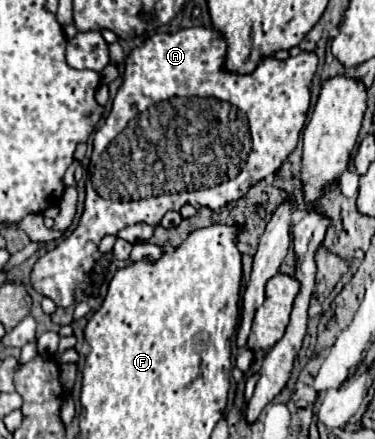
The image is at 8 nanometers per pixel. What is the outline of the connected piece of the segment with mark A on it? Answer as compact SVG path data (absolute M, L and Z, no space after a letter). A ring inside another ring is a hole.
M199 26L199 28L185 28L175 34L155 34L149 40L145 40L143 46L135 48L129 54L125 64L123 84L113 100L113 108L105 124L95 132L93 138L93 156L89 164L85 210L79 218L79 224L53 250L39 256L39 260L31 268L31 286L41 296L51 298L57 306L63 308L73 306L75 286L81 280L85 280L85 276L93 270L95 266L93 254L97 252L103 236L117 234L119 230L137 222L159 224L165 212L181 210L181 206L185 206L187 202L197 208L205 206L211 210L235 202L241 196L245 196L253 184L277 172L279 166L287 160L287 156L295 150L299 132L305 126L311 104L309 86L317 70L317 56L313 52L301 52L297 54L297 58L287 58L285 62L279 62L277 58L269 56L261 60L261 64L253 74L241 76L223 70L225 48L227 48L225 40L221 38L219 32Z

